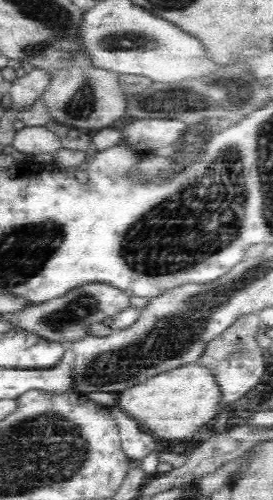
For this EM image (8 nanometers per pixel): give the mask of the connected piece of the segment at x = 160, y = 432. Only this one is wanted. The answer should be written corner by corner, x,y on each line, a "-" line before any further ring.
195,362
131,386
120,393
117,404
123,413
136,420
142,430
147,430
157,440
191,440
201,434
203,427
218,412
219,397
213,375

